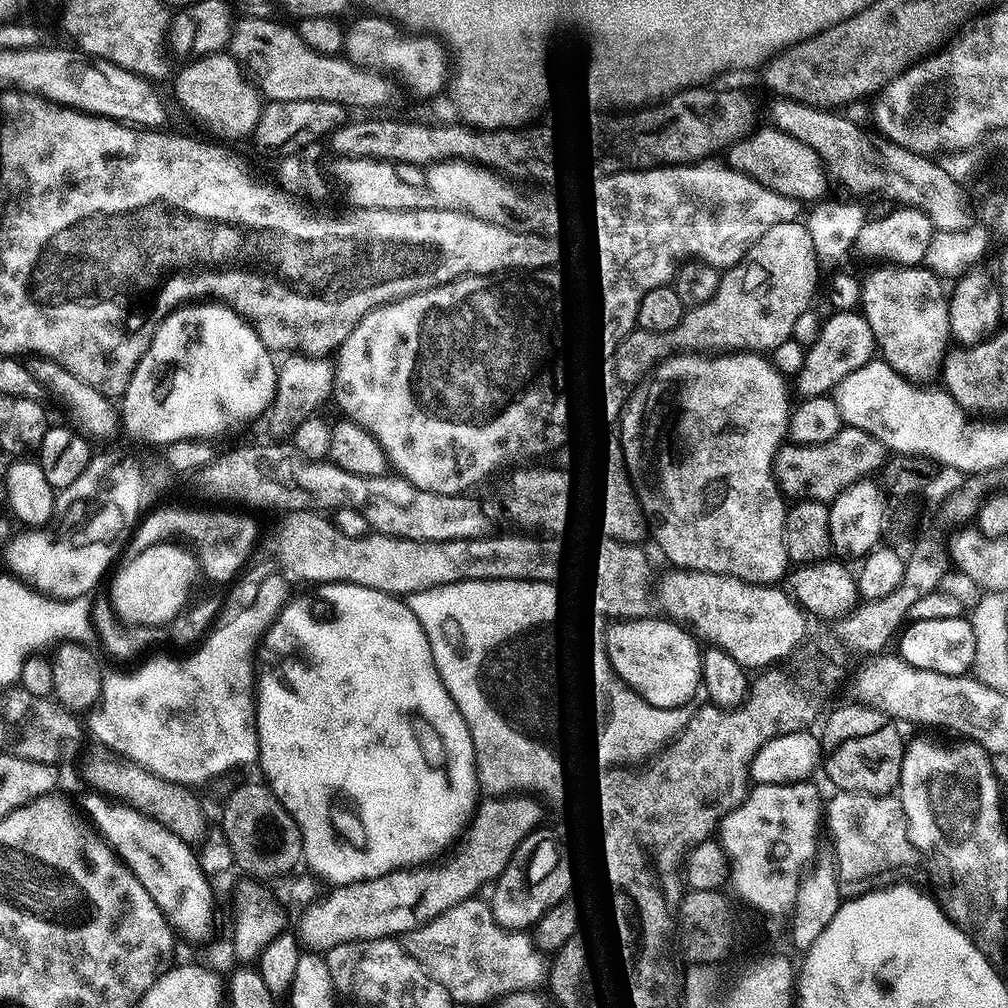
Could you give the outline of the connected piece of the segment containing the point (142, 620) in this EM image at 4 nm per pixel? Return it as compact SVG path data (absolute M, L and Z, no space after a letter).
M169 542L150 546L128 559L132 560L115 569L116 577L112 580L110 599L116 619L123 624L141 624L146 628L166 626L189 603L192 583L196 576L198 580L196 557L187 547Z

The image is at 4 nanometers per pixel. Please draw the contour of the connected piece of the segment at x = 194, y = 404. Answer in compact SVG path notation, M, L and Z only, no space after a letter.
M193 302L185 307L177 308L158 326L146 354L142 354L142 362L138 362L138 366L130 378L130 386L126 386L123 397L119 401L118 416L123 427L125 424L132 435L137 436L140 440L145 440L148 444L163 446L175 440L202 440L208 442L211 441L211 436L224 436L227 432L232 432L235 428L250 423L251 420L258 419L259 421L265 415L265 412L271 406L271 400L274 398L277 367L278 364L273 353L269 352L268 347L262 342L262 338L258 338L258 334L251 324L247 320L243 320L233 308L219 302Z

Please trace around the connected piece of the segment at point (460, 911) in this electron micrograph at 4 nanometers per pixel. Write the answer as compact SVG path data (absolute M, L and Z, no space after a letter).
M473 898L403 933L402 945L451 994L457 1005L478 1004L507 992L535 989L543 976L545 979L545 957L524 936L523 931L503 928L493 919L491 907L480 898Z

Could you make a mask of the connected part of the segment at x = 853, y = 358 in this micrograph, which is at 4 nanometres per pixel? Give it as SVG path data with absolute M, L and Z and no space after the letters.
M838 310L830 317L820 334L816 349L805 358L800 368L800 396L827 396L839 389L854 370L866 366L878 356L878 337L873 324L860 310Z

